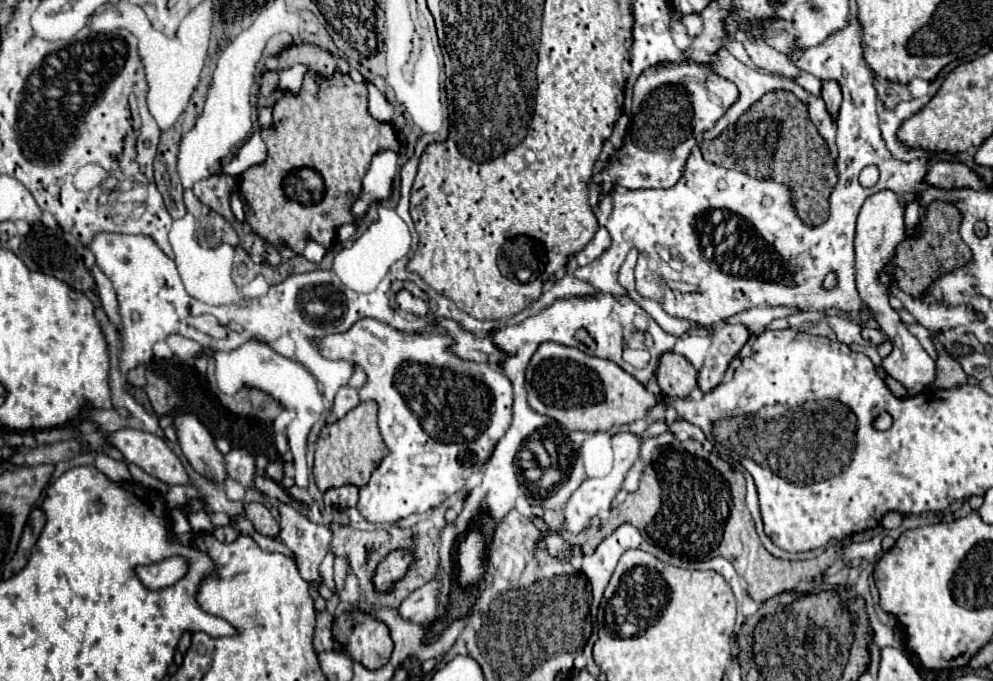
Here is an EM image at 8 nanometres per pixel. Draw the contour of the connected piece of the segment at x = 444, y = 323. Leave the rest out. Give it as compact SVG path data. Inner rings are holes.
M438 319L436 323L438 327L446 327L446 333L454 339L452 349L462 359L476 363L490 363L490 365L500 365L506 359L506 353L494 345L492 337L482 337L482 335L476 337L450 319Z

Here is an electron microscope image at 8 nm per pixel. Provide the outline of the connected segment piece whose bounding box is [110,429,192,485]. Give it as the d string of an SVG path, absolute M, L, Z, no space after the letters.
M132 429L116 431L110 437L128 463L138 465L142 471L156 477L158 481L166 485L192 483L182 467L182 461L174 455L174 451L162 437Z

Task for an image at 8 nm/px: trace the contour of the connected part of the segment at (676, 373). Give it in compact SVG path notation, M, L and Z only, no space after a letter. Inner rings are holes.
M670 351L660 357L656 381L662 389L662 395L686 399L690 391L696 387L696 377L696 369L682 355Z

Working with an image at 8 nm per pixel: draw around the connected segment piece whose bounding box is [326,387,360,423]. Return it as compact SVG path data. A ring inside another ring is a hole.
M342 387L342 389L336 393L334 407L332 407L330 415L326 417L326 423L334 423L334 421L342 419L342 417L344 417L350 409L354 409L358 403L360 403L358 391L352 389L352 387Z

